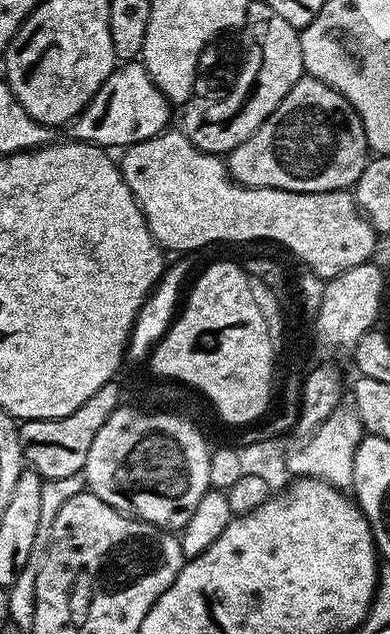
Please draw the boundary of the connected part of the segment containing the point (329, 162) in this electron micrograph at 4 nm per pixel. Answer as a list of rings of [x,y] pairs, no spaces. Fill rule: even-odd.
[[[306,74],[256,132],[225,156],[227,171],[235,183],[290,192],[350,189],[361,178],[368,161],[365,128],[357,110],[337,90]]]

